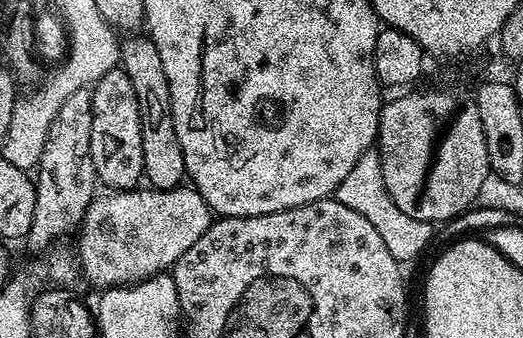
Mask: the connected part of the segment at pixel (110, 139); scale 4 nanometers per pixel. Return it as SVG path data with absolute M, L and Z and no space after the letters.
M118 67L107 71L91 89L93 114L91 115L91 160L94 164L96 180L106 190L120 191L136 189L142 184L143 131L139 119L139 99L135 99L135 87L127 79L125 70Z

